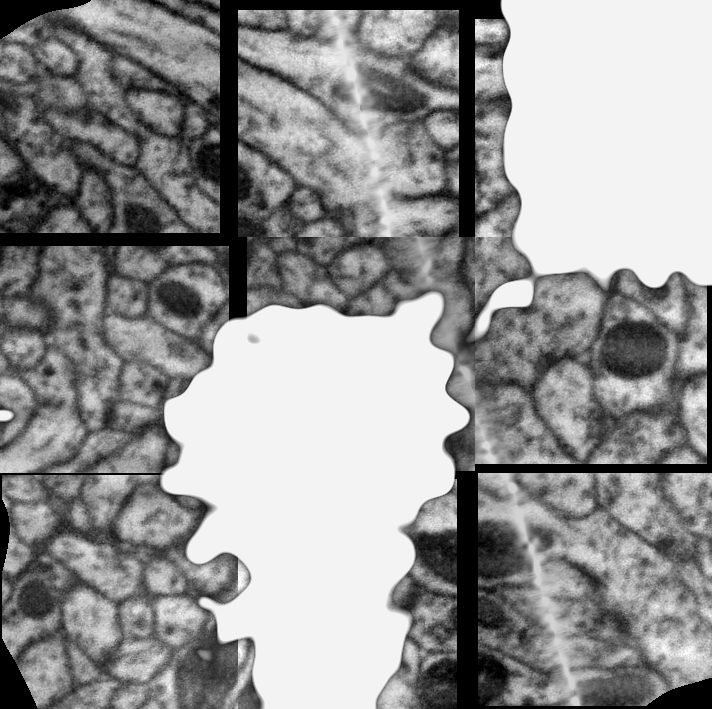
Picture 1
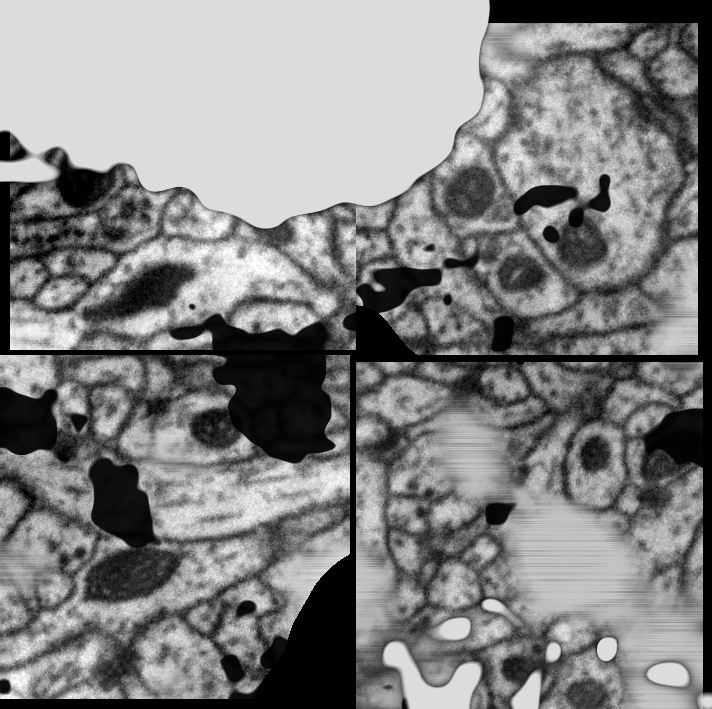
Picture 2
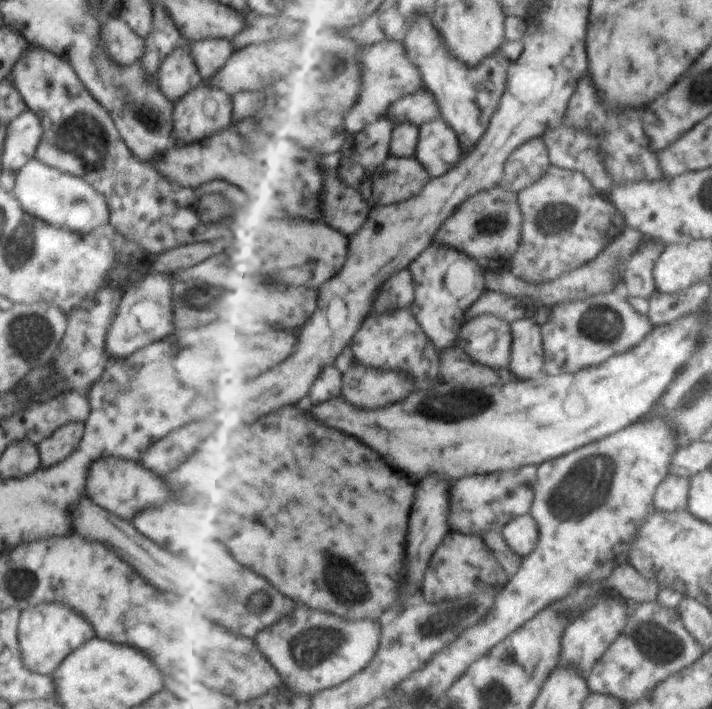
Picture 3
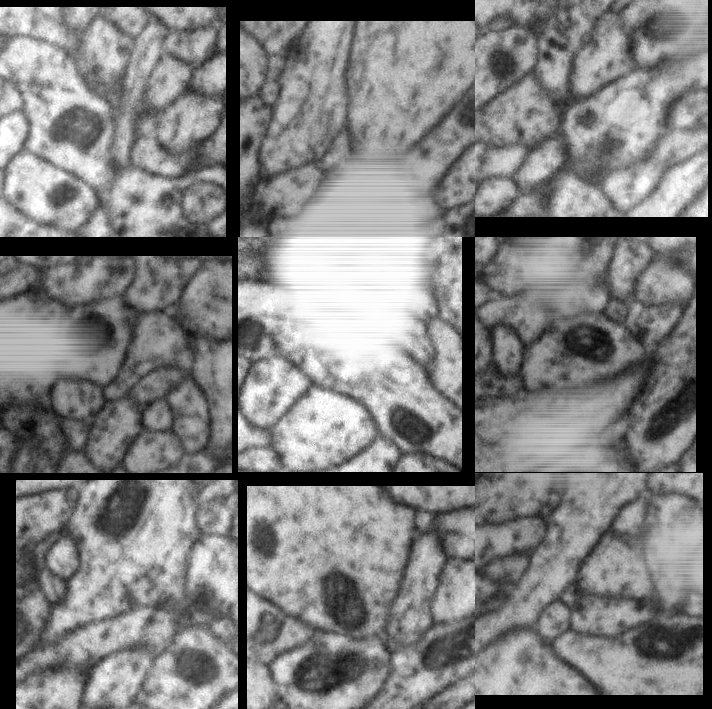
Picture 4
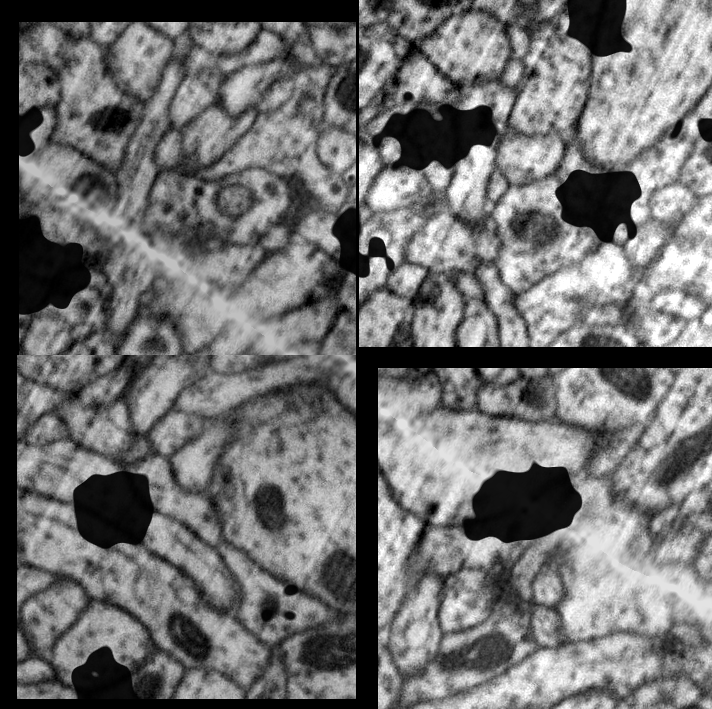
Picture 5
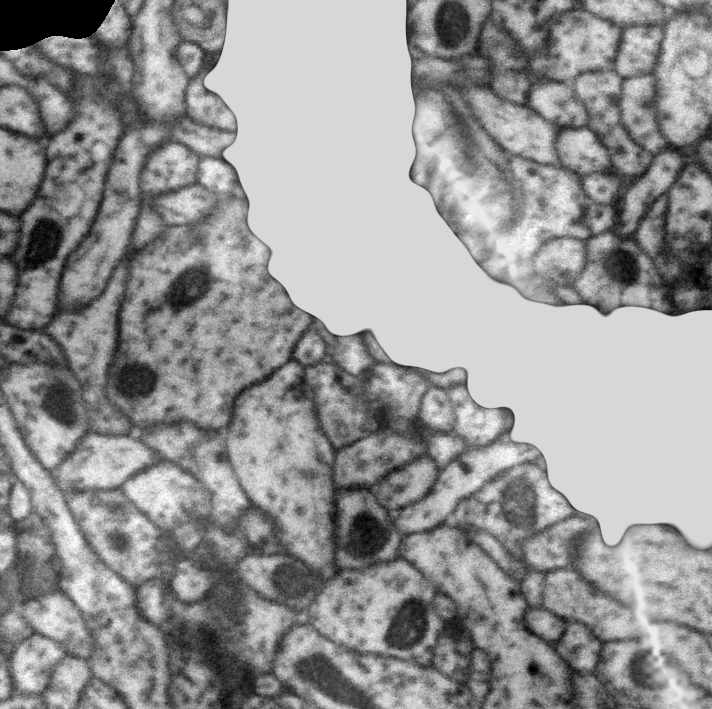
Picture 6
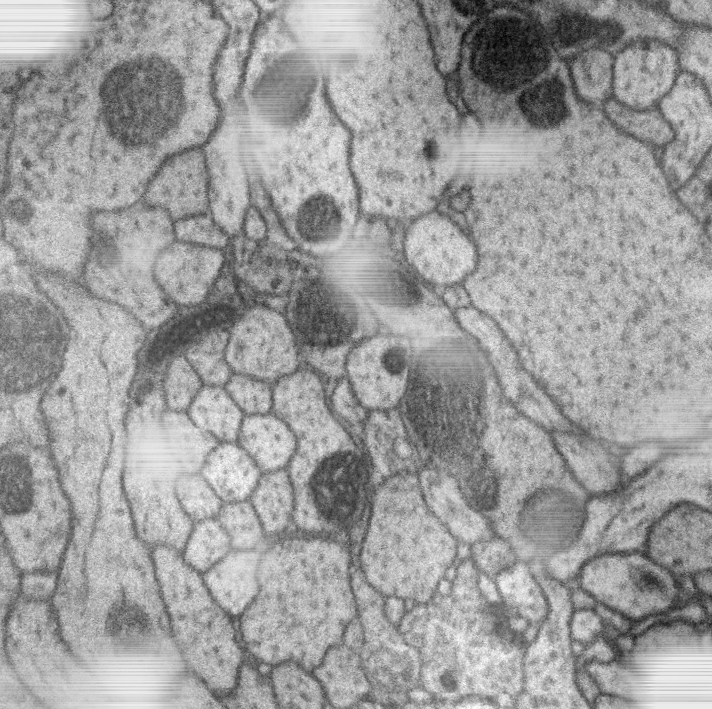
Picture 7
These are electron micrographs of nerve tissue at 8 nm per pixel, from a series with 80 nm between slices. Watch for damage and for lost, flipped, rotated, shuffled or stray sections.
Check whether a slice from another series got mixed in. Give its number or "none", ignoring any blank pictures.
7

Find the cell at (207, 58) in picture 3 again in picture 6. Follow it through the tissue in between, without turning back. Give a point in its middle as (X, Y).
(636, 107)

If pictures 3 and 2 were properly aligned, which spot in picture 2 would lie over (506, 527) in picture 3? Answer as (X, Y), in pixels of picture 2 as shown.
(43, 576)

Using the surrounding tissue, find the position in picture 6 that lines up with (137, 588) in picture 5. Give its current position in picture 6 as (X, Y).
(66, 188)

